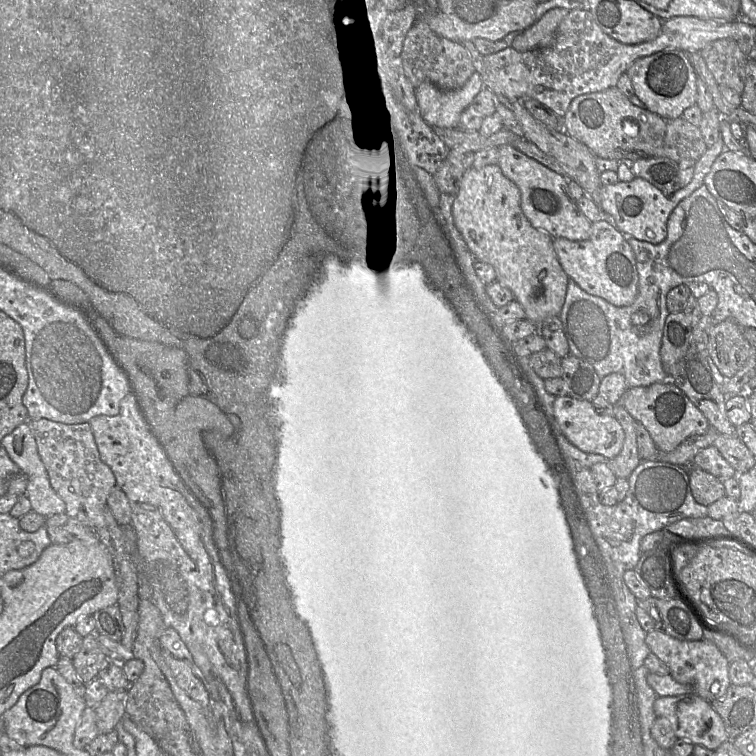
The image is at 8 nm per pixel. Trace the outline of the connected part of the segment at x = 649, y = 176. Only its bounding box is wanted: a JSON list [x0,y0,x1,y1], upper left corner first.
[630,157,681,196]

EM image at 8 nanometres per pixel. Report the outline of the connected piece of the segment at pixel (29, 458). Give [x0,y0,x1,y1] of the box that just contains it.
[1,421,65,517]

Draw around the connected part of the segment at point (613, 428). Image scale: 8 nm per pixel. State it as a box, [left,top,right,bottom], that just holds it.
[554,395,624,459]

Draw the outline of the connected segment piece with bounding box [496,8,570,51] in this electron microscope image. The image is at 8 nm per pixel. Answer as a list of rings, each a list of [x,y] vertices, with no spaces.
[[[553,8],[523,32],[512,32],[502,40],[498,40],[496,47],[505,49],[512,46],[518,51],[550,47],[555,42],[561,21],[568,15],[569,11],[565,8]]]

